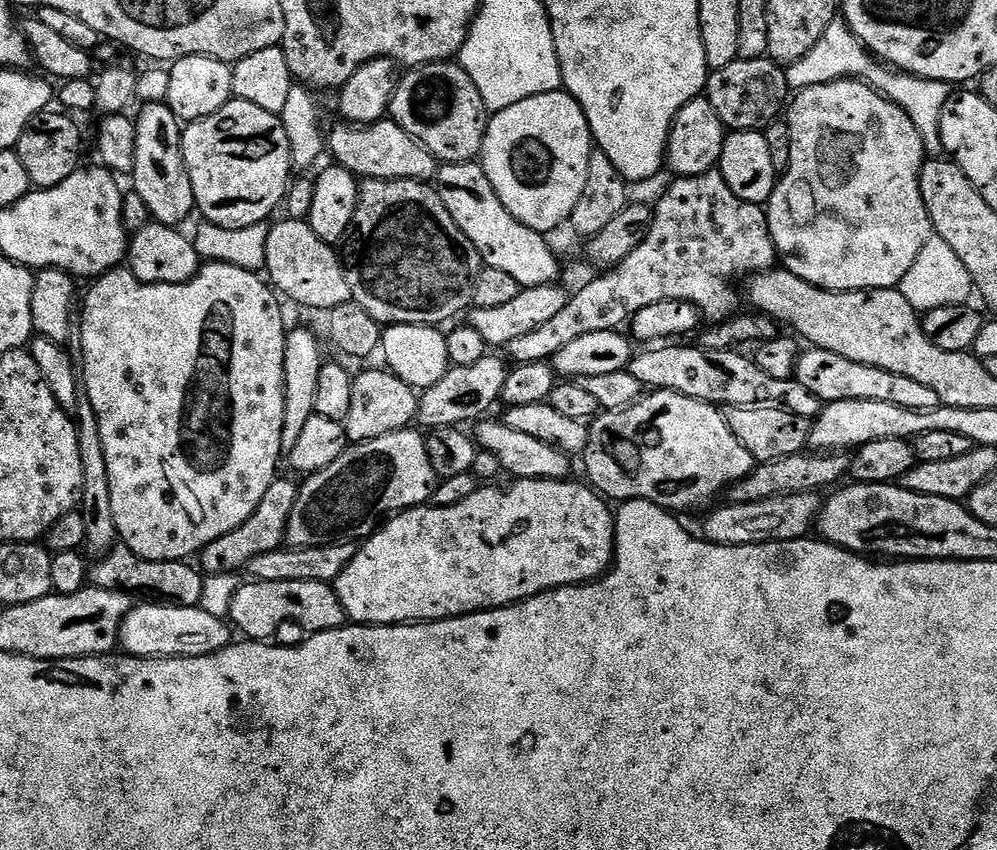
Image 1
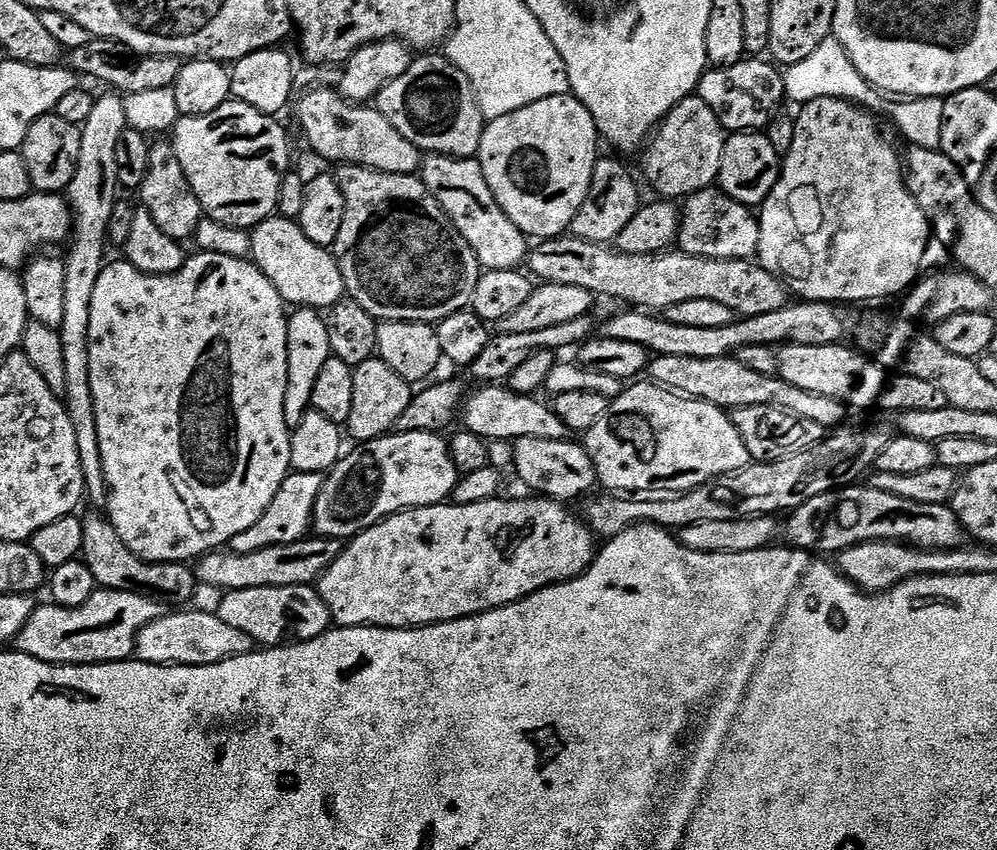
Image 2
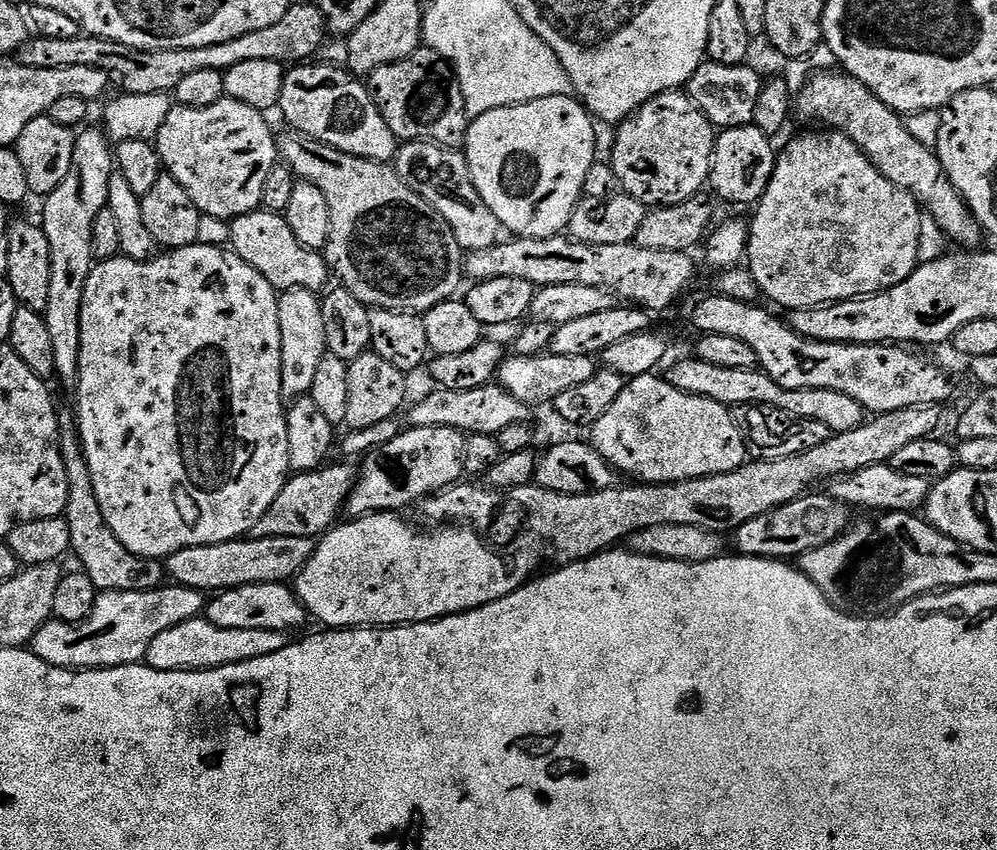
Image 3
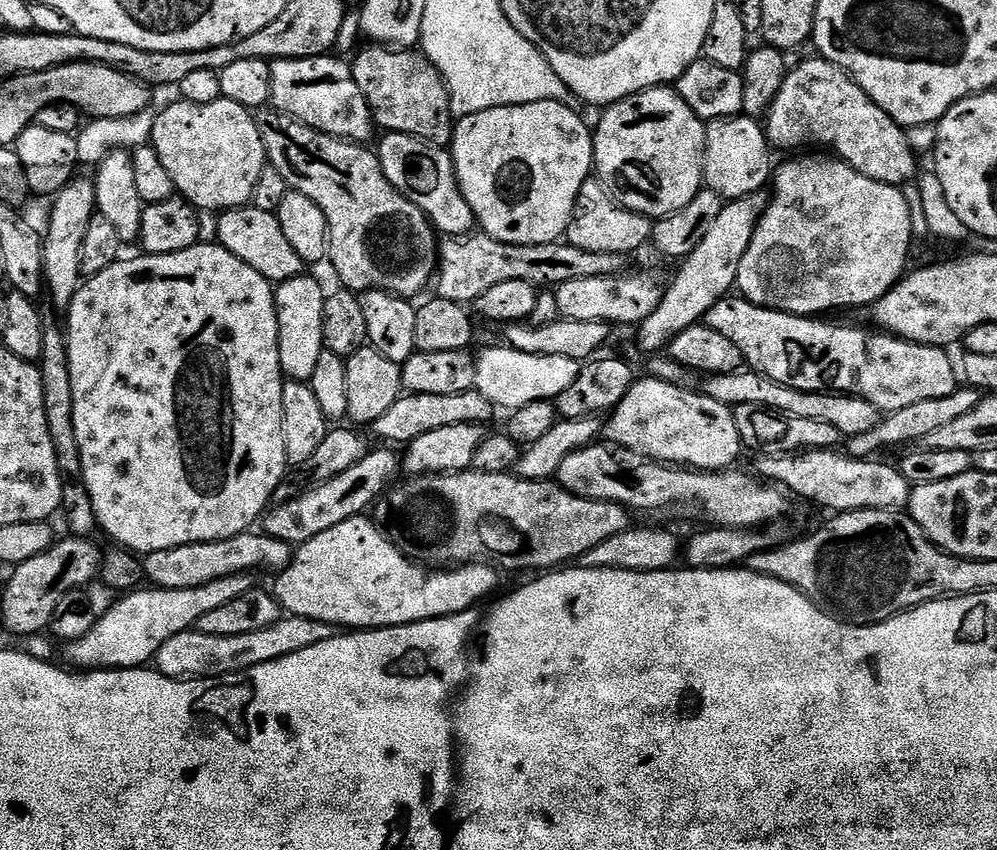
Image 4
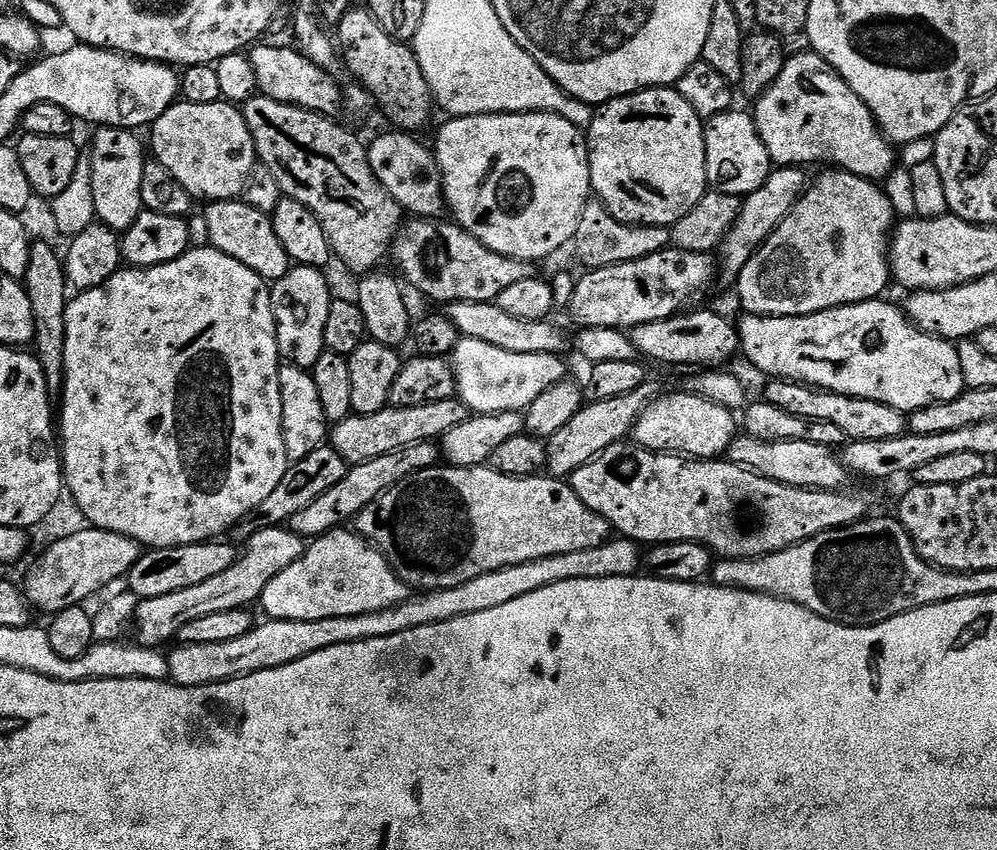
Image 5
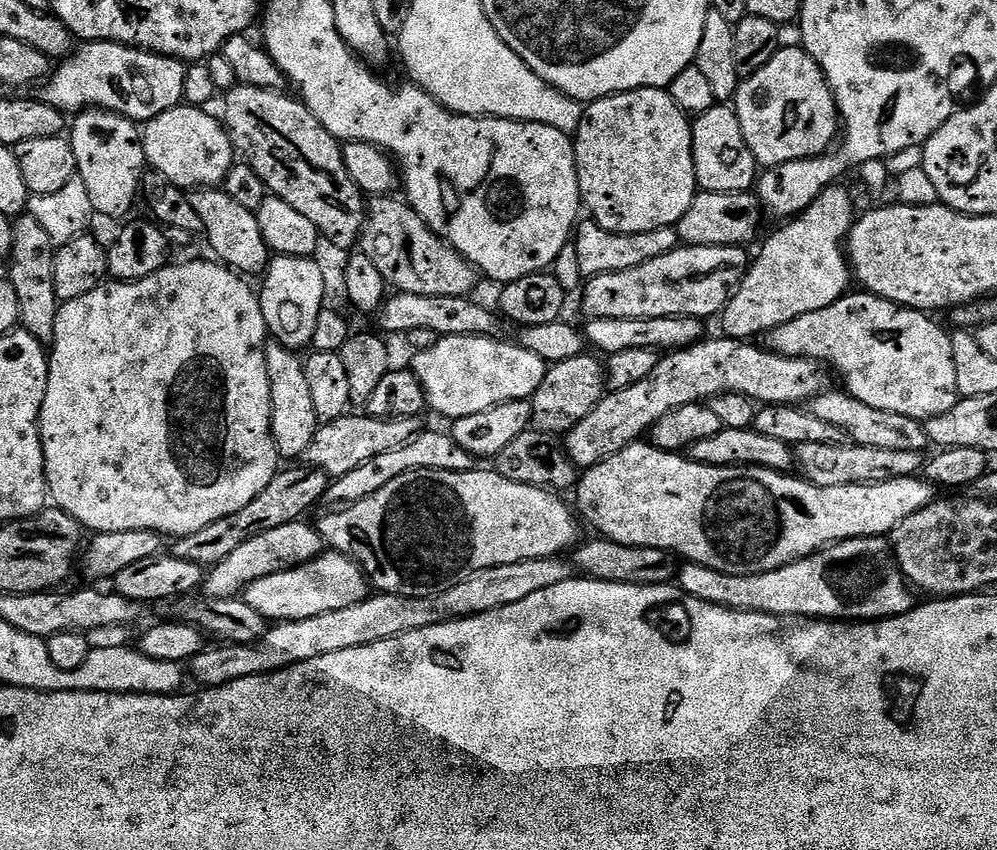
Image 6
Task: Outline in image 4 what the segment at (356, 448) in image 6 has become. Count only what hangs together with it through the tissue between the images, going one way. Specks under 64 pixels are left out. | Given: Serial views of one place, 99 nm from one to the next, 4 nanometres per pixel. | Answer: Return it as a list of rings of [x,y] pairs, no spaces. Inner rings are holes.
[[[477,390],[462,394],[422,394],[421,396],[404,394],[401,395],[398,402],[394,402],[394,406],[390,406],[390,410],[386,410],[386,414],[382,414],[382,418],[378,418],[378,422],[371,424],[370,428],[372,432],[376,432],[380,442],[387,442],[392,446],[397,446],[396,444],[407,446],[414,438],[418,438],[430,430],[442,430],[442,426],[454,426],[455,424],[487,425],[486,422],[491,418],[492,412],[494,413],[494,405]]]

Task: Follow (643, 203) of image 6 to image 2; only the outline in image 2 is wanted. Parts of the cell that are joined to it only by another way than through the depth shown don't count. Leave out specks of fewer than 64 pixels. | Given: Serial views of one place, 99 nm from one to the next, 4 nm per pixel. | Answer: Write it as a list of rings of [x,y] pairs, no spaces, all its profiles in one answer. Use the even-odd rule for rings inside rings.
[[[698,94],[687,96],[678,106],[668,111],[668,115],[656,125],[643,149],[644,176],[648,179],[650,187],[656,191],[655,195],[660,198],[687,198],[704,188],[713,187],[720,179],[720,167],[722,166],[722,150],[726,133],[718,122],[718,114],[702,102]]]

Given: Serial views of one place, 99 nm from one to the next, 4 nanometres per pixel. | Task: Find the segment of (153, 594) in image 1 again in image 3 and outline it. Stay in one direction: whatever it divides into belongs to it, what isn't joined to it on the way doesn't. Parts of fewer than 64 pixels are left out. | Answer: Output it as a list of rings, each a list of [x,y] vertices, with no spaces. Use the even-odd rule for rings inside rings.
[[[61,407],[58,412],[60,427],[60,453],[66,466],[68,501],[63,517],[70,526],[70,552],[80,559],[79,567],[94,582],[97,593],[102,592],[152,592],[161,587],[166,580],[164,560],[148,560],[145,556],[134,554],[118,542],[114,530],[104,520],[94,494],[94,482],[90,478],[90,466],[84,457],[84,447],[80,441],[80,429],[75,411],[71,407]]]

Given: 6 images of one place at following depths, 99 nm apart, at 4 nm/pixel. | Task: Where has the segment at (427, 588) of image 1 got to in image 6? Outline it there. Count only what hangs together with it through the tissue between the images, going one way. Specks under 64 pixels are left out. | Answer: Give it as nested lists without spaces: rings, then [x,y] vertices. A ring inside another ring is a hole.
[[[325,550],[302,566],[282,570],[282,574],[258,578],[258,582],[244,589],[242,599],[258,614],[262,614],[265,621],[283,622],[330,614],[330,610],[346,610],[346,606],[354,606],[368,595],[370,585],[364,571],[341,552]]]

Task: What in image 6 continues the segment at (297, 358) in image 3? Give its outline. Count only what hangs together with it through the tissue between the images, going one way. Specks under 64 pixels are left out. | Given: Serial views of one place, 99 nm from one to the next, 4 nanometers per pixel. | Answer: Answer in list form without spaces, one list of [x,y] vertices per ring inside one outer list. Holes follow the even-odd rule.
[[[276,256],[269,259],[268,269],[262,273],[264,285],[259,285],[258,295],[262,318],[266,318],[269,337],[275,343],[293,350],[307,349],[311,345],[318,314],[326,307],[324,272],[318,261],[311,256]]]

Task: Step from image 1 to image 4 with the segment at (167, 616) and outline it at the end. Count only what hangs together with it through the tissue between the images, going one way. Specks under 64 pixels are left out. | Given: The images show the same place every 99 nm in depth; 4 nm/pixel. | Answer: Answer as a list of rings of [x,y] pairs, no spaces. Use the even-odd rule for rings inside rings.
[[[289,615],[262,630],[250,630],[250,634],[219,636],[189,630],[182,634],[174,634],[170,642],[160,647],[154,667],[163,676],[175,680],[225,676],[250,670],[254,666],[262,666],[262,662],[274,662],[274,658],[282,658],[286,654],[298,654],[298,650],[306,650],[306,646],[318,646],[318,642],[326,642],[333,634],[333,625],[318,622],[314,618]]]

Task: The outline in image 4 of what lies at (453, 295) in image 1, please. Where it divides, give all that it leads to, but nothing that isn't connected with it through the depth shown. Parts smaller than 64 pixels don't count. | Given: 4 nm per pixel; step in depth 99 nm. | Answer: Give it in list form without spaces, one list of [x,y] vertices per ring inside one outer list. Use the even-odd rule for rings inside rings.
[[[260,110],[255,113],[254,119],[258,126],[258,134],[262,134],[264,155],[267,163],[272,164],[274,170],[278,170],[278,174],[282,174],[282,178],[286,178],[286,182],[291,191],[306,194],[306,198],[318,202],[318,207],[322,210],[322,214],[326,214],[326,222],[328,223],[327,259],[329,261],[332,260],[332,268],[336,271],[337,278],[344,283],[341,285],[343,285],[347,291],[357,294],[362,292],[390,292],[394,296],[416,298],[416,295],[418,295],[431,280],[433,283],[434,277],[438,272],[438,233],[436,229],[432,227],[432,222],[428,219],[428,216],[422,214],[422,210],[418,210],[418,206],[414,206],[414,202],[410,202],[410,198],[406,198],[397,188],[390,186],[386,174],[382,174],[379,155],[377,155],[373,149],[371,152],[368,146],[365,146],[363,143],[340,140],[336,136],[328,136],[324,132],[316,132],[304,124],[295,123],[291,116],[286,116],[283,112]]]

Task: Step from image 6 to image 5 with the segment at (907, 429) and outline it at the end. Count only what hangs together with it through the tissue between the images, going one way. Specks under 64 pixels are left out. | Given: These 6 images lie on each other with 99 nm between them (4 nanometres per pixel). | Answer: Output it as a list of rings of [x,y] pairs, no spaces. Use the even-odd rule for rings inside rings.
[[[776,378],[768,382],[764,388],[763,399],[767,403],[778,406],[778,410],[786,410],[786,414],[794,414],[804,420],[830,422],[838,426],[838,430],[842,430],[848,440],[878,442],[878,438],[898,438],[906,432],[905,413],[894,410],[894,406],[837,392],[825,392],[822,388],[813,388],[790,380]]]

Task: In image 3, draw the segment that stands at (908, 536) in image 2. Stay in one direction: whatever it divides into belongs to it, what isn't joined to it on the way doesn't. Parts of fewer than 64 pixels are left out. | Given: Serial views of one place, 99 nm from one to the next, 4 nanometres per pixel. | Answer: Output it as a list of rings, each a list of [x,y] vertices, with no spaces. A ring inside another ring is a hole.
[[[816,494],[802,495],[766,514],[758,514],[758,518],[750,518],[750,522],[742,522],[742,526],[734,529],[735,551],[741,556],[788,562],[806,555],[818,546],[826,546],[826,542],[834,542],[834,538],[841,536],[850,526],[850,508],[833,496],[812,495]]]

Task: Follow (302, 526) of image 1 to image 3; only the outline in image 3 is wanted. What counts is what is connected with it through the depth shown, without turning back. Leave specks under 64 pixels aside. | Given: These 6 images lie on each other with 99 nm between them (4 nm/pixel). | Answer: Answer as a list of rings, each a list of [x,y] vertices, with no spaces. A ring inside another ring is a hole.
[[[414,428],[401,430],[394,442],[386,442],[386,446],[375,448],[363,457],[359,465],[356,484],[352,493],[346,501],[346,512],[349,517],[371,516],[373,512],[390,512],[393,510],[404,510],[407,504],[415,505],[426,496],[431,496],[442,491],[461,479],[464,463],[465,433],[459,432],[457,428]]]

